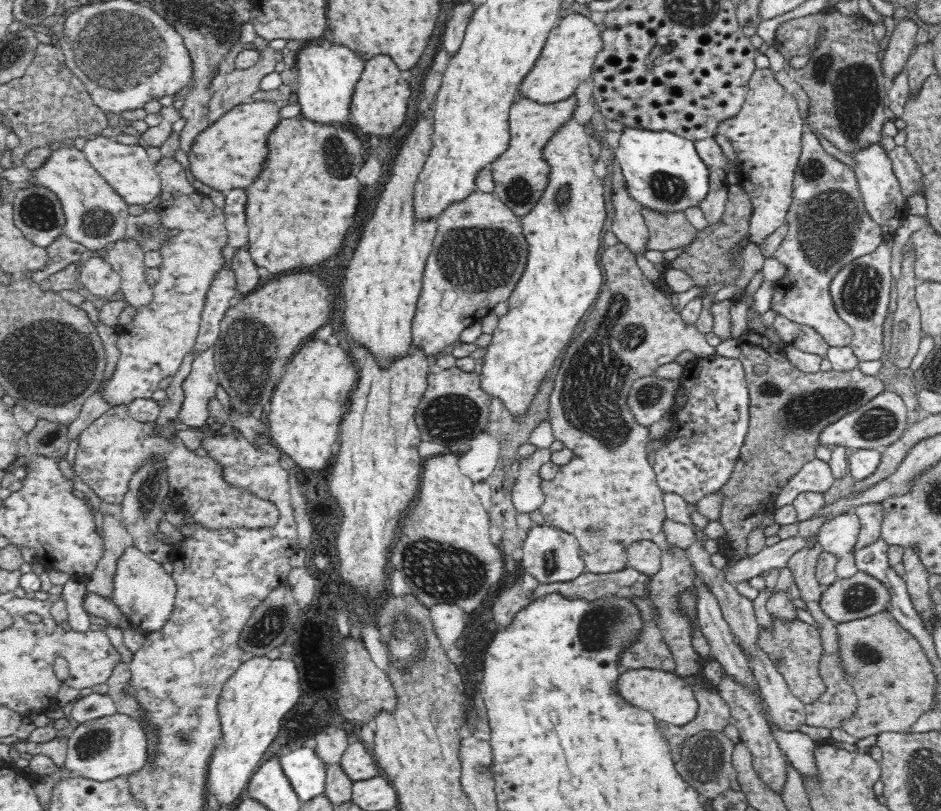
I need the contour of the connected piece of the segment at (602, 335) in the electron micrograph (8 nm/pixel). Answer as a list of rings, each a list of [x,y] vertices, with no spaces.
[[[617,243],[614,246],[604,248],[602,253],[602,268],[606,271],[606,282],[602,286],[601,293],[598,294],[597,301],[594,303],[592,309],[586,314],[586,322],[582,324],[582,332],[578,338],[574,338],[574,342],[568,346],[566,354],[564,354],[564,360],[562,360],[562,366],[559,366],[557,374],[554,380],[554,388],[550,396],[550,416],[549,422],[553,430],[553,436],[555,440],[560,440],[564,446],[572,452],[575,456],[565,465],[559,466],[556,476],[552,480],[540,481],[540,490],[544,493],[545,501],[540,508],[540,514],[544,518],[544,524],[548,528],[554,528],[561,530],[563,533],[574,535],[579,542],[581,549],[581,558],[585,563],[585,571],[589,574],[609,574],[619,572],[627,569],[627,546],[636,541],[652,540],[656,534],[660,534],[662,530],[662,523],[667,519],[665,515],[665,502],[663,501],[663,493],[650,464],[649,458],[646,456],[646,445],[650,440],[650,428],[642,426],[638,423],[630,405],[628,405],[628,394],[632,388],[633,382],[636,382],[639,378],[644,378],[650,375],[654,375],[654,372],[660,368],[660,366],[676,361],[678,356],[684,354],[684,352],[690,352],[698,357],[708,357],[715,354],[716,349],[712,345],[707,343],[706,335],[697,328],[696,323],[690,323],[686,321],[680,312],[674,310],[674,306],[668,296],[664,296],[664,292],[660,291],[652,281],[644,276],[644,273],[638,267],[636,263],[636,257],[632,254],[626,246],[622,243]]]

